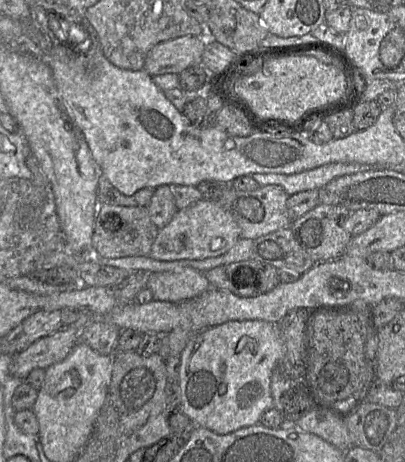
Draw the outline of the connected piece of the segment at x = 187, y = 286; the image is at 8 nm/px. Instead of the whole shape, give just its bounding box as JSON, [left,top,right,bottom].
[146,268,210,302]

